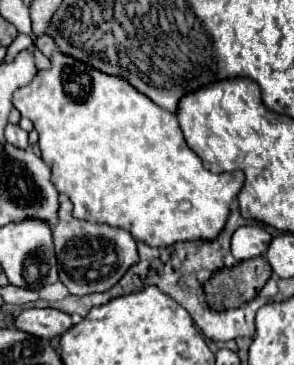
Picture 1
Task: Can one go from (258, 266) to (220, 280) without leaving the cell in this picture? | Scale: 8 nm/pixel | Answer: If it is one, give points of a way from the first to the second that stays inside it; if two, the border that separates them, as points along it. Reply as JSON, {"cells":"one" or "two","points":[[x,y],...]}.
{"cells":"one","points":[[253,262]]}

